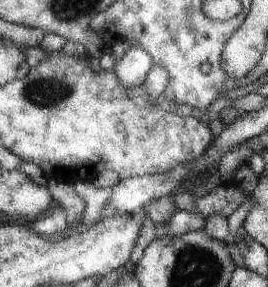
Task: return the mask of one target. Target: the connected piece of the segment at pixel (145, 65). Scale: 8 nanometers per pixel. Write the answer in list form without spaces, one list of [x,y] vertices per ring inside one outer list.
[[[130,47],[124,57],[115,61],[112,71],[116,75],[116,81],[120,87],[130,89],[136,85],[142,85],[146,73],[152,65],[152,59],[138,47]]]

